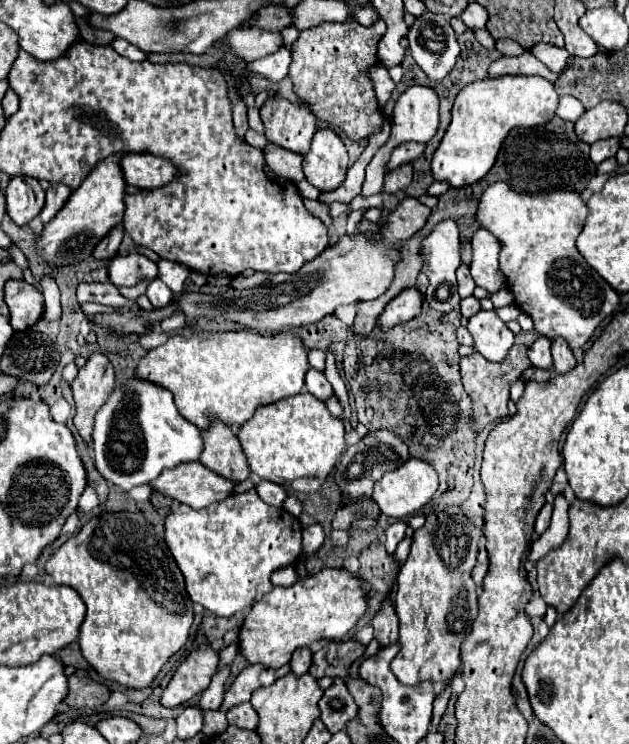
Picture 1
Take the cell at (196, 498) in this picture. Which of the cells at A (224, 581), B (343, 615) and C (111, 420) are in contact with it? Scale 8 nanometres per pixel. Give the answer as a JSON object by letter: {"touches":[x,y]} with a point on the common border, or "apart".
{"A":{"touches":[206,506]},"B":"apart","C":{"touches":[172,468]}}

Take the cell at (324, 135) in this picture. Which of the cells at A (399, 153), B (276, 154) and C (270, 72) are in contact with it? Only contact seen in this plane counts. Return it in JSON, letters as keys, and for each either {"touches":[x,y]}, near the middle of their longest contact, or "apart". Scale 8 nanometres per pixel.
{"A":"apart","B":{"touches":[302,167]},"C":"apart"}

